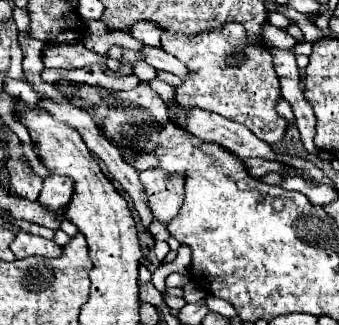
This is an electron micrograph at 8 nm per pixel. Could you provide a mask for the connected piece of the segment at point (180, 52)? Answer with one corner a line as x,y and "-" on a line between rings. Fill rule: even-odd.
228,23
228,27
220,27
220,31
212,31
208,35
192,35
192,39
184,39
184,35
176,35
172,31
162,31
162,49
192,69
192,75
188,75
188,79
176,87
176,99
184,109
198,107
242,123
268,145
280,143
284,139
288,121
276,111
276,103
282,95
280,83
276,81
276,71
272,67
272,57
264,47
248,45
240,25
-
234,45
244,45
242,49
246,61
236,67
228,67
226,57
232,53

